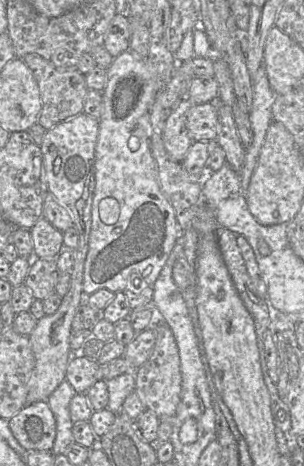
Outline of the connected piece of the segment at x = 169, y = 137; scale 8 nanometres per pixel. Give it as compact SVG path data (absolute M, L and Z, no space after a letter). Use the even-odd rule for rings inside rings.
M183 98L168 112L164 123L163 145L169 158L174 162L181 163L193 143L186 128L186 115L192 105L187 98Z

